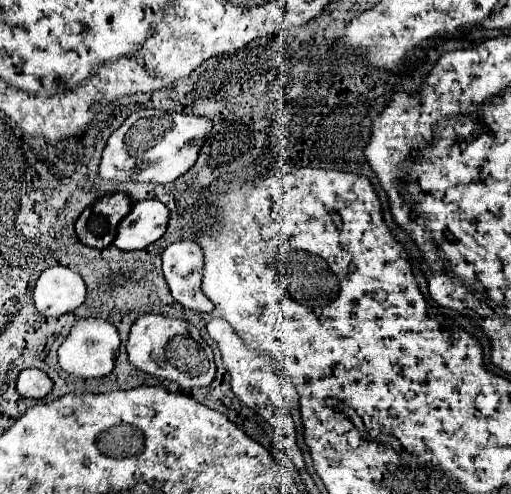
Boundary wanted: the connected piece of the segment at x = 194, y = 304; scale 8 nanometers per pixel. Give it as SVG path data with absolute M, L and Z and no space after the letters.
M179 241L163 251L163 273L171 295L185 309L211 313L213 303L201 291L203 253L193 241Z

